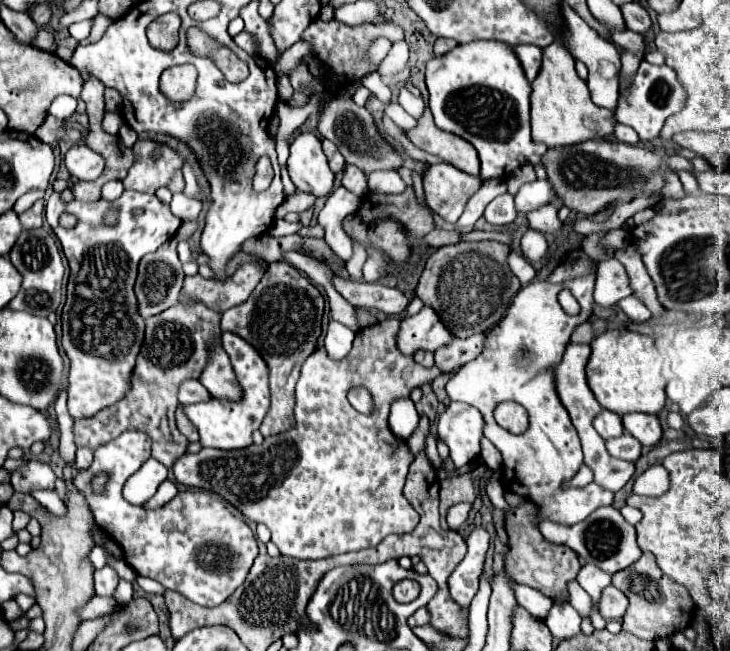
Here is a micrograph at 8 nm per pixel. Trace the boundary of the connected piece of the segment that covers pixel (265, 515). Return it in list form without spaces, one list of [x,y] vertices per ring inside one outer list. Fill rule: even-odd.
[[[384,318],[380,320],[378,324],[374,326],[368,326],[368,328],[362,328],[356,332],[356,338],[354,338],[354,346],[352,346],[352,352],[340,360],[340,362],[334,362],[326,356],[326,350],[324,348],[316,348],[316,352],[312,356],[306,358],[306,362],[302,364],[302,370],[300,370],[300,378],[298,378],[298,384],[296,384],[296,406],[294,406],[294,426],[286,432],[280,432],[276,436],[270,436],[270,438],[264,438],[262,446],[248,446],[248,448],[242,448],[242,450],[218,450],[218,448],[202,448],[200,452],[196,454],[182,454],[174,466],[172,466],[172,472],[176,476],[176,480],[184,486],[192,486],[192,488],[204,488],[204,490],[212,490],[216,494],[220,494],[222,498],[226,498],[232,506],[236,506],[248,520],[254,520],[254,522],[262,522],[268,526],[268,530],[272,532],[272,542],[278,546],[280,554],[284,556],[290,556],[290,558],[296,558],[296,560],[320,560],[320,558],[328,558],[328,556],[336,556],[336,554],[344,554],[344,552],[354,552],[354,550],[364,550],[364,548],[372,548],[376,544],[380,544],[386,536],[390,534],[406,534],[406,532],[412,532],[416,526],[418,526],[418,512],[410,506],[410,502],[404,498],[402,494],[402,488],[404,488],[404,480],[406,480],[406,474],[408,474],[408,466],[412,464],[414,456],[410,454],[408,446],[404,440],[396,438],[390,428],[388,428],[388,410],[390,410],[390,402],[398,400],[398,398],[408,398],[410,392],[414,388],[420,388],[432,380],[436,380],[442,370],[438,366],[432,366],[432,368],[424,368],[420,364],[414,362],[412,356],[406,356],[398,350],[396,346],[396,336],[398,336],[398,326],[400,326],[400,320],[398,318]],[[352,386],[366,386],[374,398],[374,412],[370,416],[364,416],[364,414],[358,414],[350,402],[346,400],[346,394]]]

